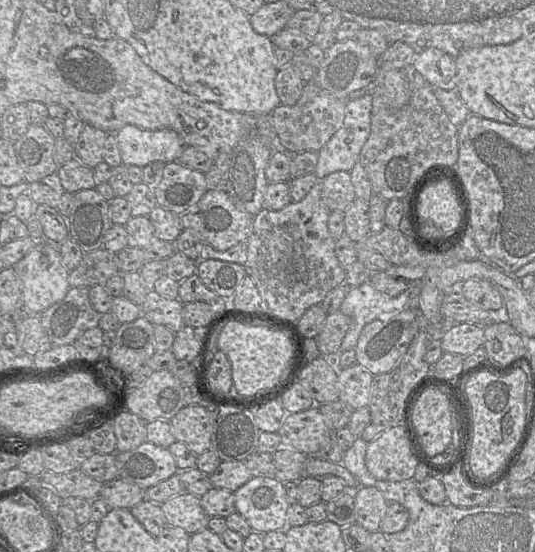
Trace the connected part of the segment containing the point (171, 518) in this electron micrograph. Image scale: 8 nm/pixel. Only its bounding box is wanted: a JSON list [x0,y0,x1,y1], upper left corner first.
[161,491,209,535]

